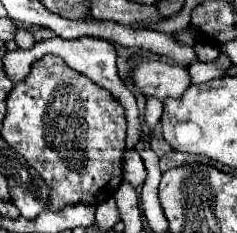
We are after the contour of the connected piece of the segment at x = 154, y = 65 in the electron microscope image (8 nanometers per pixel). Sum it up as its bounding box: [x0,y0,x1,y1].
[131,61,191,101]

